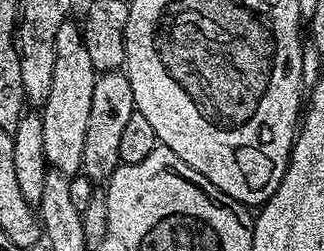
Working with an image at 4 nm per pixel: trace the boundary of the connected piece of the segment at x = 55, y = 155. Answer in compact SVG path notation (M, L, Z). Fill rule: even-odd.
M67 20L56 28L56 68L52 72L52 92L40 107L44 124L44 156L47 167L67 176L77 175L84 160L84 135L88 133L88 115L92 109L92 88L96 71L84 48L79 23Z

